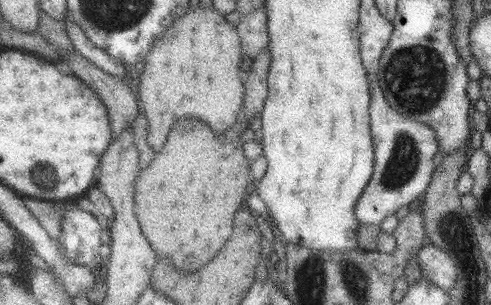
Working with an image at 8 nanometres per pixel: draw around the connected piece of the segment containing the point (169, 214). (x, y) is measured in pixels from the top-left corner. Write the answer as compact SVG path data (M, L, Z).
M181 117L172 127L172 139L168 139L164 151L155 152L149 167L141 172L137 185L137 212L146 237L158 247L159 258L168 258L180 273L190 273L208 266L224 247L228 247L228 239L232 239L235 228L234 213L240 210L238 207L245 201L252 176L251 162L245 158L242 149L244 142L240 139L240 132L248 128L248 120L247 123L236 122L232 131L222 135L211 131L210 126L199 119Z

